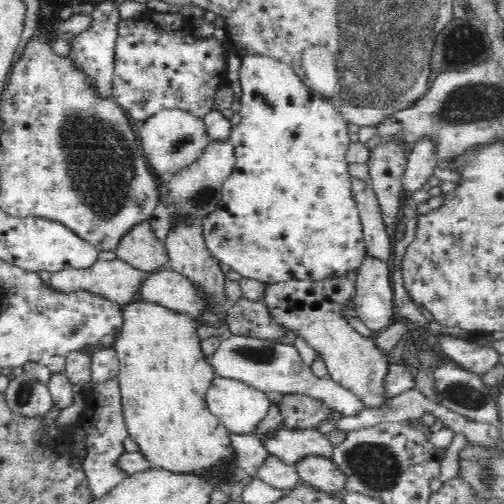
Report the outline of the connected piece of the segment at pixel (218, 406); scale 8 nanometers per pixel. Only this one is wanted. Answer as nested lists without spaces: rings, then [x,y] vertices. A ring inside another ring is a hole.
[[[214,377],[205,388],[204,398],[205,406],[218,422],[236,434],[247,434],[269,405],[263,392],[227,378]]]

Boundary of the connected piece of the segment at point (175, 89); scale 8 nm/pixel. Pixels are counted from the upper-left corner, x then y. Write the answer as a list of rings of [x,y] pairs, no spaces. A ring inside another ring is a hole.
[[[148,11],[139,19],[121,20],[118,28],[118,34],[115,45],[115,62],[112,72],[112,82],[110,82],[110,96],[112,96],[115,102],[127,115],[131,121],[144,121],[150,116],[154,116],[158,112],[170,108],[182,108],[189,110],[193,114],[199,114],[204,116],[206,112],[210,112],[213,109],[213,101],[218,85],[225,81],[225,73],[227,68],[227,60],[223,56],[223,40],[220,35],[215,35],[208,40],[197,39],[193,33],[189,20],[182,19],[180,14],[164,13]]]

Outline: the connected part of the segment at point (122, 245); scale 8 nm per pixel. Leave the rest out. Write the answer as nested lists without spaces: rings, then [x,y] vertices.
[[[148,217],[131,224],[120,235],[113,251],[120,259],[148,272],[168,266],[166,247],[156,237]]]

